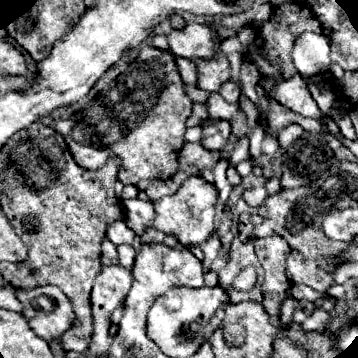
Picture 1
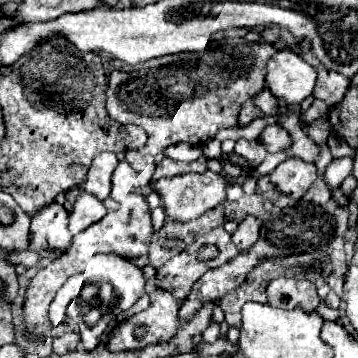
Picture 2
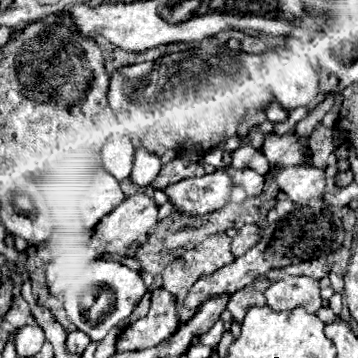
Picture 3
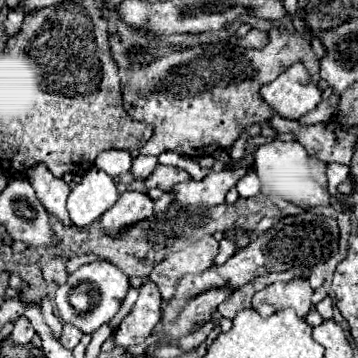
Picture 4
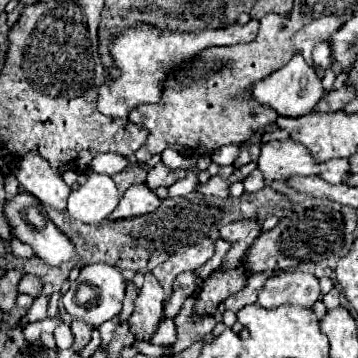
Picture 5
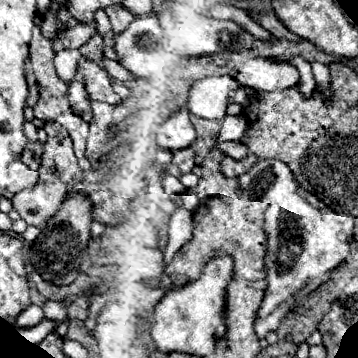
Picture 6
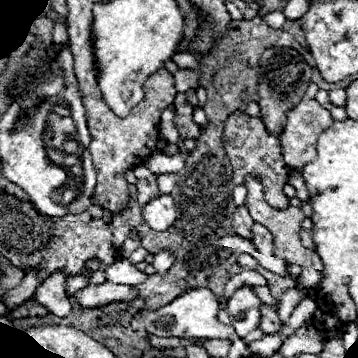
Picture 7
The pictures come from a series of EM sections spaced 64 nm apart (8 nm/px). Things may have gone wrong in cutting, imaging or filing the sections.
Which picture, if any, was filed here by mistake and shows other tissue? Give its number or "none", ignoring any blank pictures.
none

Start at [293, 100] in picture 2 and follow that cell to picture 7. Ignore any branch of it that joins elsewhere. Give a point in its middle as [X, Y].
[133, 36]

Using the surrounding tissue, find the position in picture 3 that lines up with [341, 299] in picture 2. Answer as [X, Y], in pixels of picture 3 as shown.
[343, 305]

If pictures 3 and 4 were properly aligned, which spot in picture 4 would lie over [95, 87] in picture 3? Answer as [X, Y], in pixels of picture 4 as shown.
[106, 81]

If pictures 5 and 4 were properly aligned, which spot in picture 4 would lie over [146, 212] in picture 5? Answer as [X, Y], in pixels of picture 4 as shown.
[145, 211]

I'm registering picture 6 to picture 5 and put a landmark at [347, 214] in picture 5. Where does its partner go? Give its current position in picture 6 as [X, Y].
[52, 285]

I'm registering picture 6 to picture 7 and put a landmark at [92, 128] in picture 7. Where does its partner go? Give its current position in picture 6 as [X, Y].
[258, 240]

